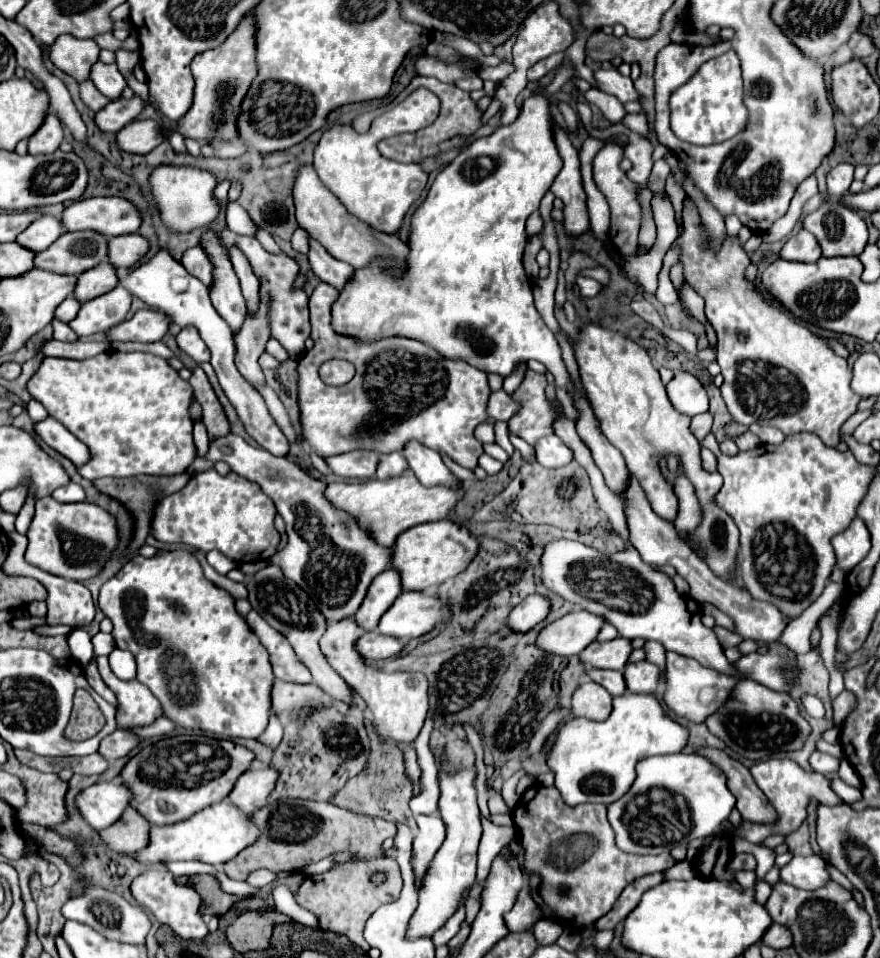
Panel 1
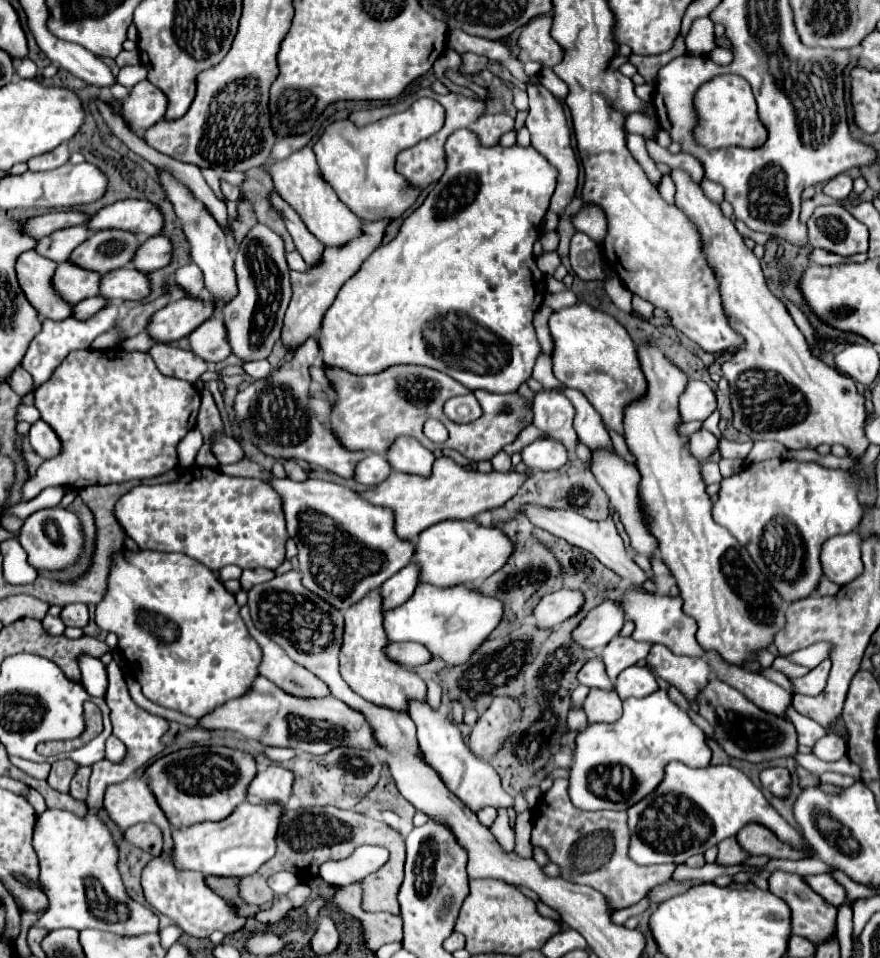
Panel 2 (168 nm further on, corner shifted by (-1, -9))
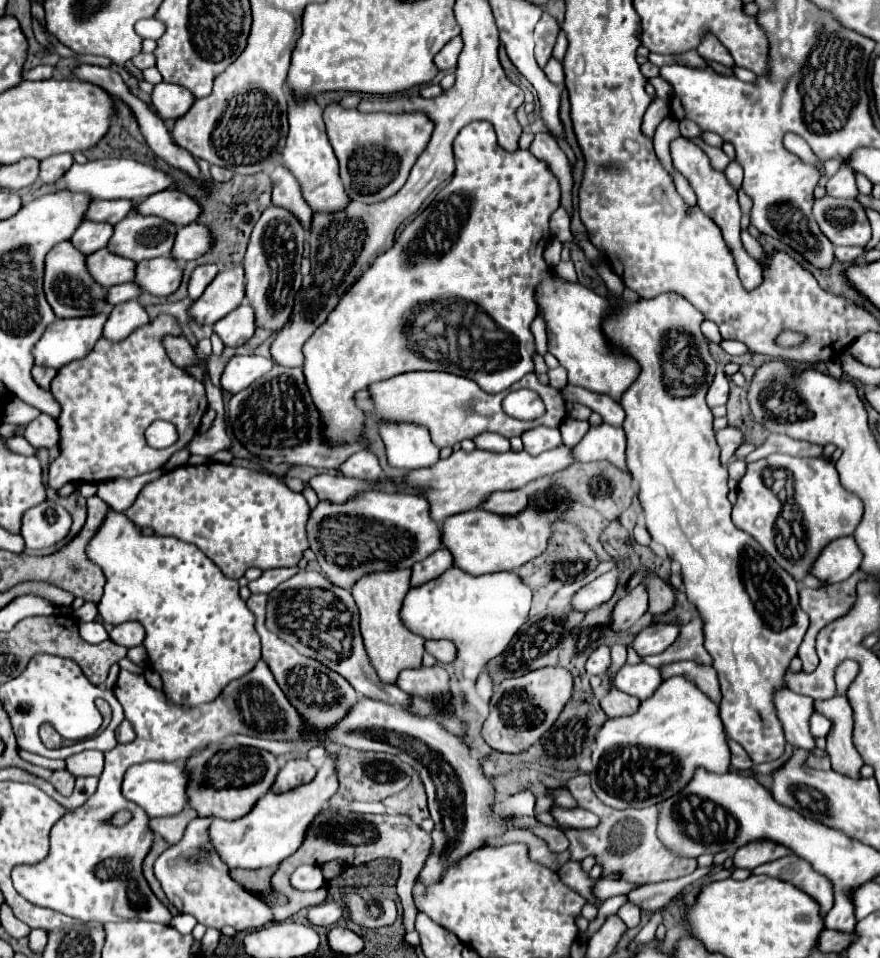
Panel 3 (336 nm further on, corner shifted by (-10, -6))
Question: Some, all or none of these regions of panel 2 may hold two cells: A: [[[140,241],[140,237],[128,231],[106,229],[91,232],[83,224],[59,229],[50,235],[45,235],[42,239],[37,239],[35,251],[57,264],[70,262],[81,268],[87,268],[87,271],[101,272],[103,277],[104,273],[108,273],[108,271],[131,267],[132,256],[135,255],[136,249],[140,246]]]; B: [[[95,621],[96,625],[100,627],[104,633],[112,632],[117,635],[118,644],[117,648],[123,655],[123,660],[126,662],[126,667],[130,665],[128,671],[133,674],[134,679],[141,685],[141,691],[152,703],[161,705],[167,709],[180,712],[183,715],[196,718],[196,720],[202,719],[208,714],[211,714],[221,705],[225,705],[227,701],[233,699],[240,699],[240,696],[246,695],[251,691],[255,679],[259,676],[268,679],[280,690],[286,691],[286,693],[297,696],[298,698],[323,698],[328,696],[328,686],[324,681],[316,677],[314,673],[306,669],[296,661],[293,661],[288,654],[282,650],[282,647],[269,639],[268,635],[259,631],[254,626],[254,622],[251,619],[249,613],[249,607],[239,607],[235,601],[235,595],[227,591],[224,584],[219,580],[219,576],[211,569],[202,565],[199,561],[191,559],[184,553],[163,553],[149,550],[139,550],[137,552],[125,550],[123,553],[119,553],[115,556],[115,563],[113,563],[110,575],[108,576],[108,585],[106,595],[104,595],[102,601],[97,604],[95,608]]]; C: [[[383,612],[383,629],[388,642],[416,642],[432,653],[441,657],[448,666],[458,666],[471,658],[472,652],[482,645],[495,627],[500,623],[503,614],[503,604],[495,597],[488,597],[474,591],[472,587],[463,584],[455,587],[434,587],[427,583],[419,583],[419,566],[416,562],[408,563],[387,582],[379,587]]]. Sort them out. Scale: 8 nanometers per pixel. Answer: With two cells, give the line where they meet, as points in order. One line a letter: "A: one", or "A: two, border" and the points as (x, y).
A: two, border (91, 232), (69, 255), (67, 261)
B: two, border (241, 607), (239, 615), (261, 650), (259, 675)
C: two, border (419, 583), (404, 602), (383, 614)

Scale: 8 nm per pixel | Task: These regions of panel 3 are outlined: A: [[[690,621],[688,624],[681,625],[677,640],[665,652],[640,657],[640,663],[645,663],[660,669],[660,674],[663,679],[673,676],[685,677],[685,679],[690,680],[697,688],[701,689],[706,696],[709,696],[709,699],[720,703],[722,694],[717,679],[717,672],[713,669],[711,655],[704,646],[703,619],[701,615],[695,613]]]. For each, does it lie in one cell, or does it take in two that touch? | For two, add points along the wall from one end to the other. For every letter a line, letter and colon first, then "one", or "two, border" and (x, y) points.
A: two, border (711, 665), (687, 659), (665, 663), (660, 668)

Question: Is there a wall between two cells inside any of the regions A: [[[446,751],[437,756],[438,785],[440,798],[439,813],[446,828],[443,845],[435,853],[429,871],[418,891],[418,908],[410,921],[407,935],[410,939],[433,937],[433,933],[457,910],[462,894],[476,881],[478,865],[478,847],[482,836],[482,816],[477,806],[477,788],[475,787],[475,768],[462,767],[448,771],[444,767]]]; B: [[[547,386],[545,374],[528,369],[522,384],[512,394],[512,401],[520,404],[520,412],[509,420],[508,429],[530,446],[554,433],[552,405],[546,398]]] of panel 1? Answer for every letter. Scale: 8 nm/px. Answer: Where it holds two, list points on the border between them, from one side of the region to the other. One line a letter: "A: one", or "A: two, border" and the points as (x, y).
A: one
B: one

